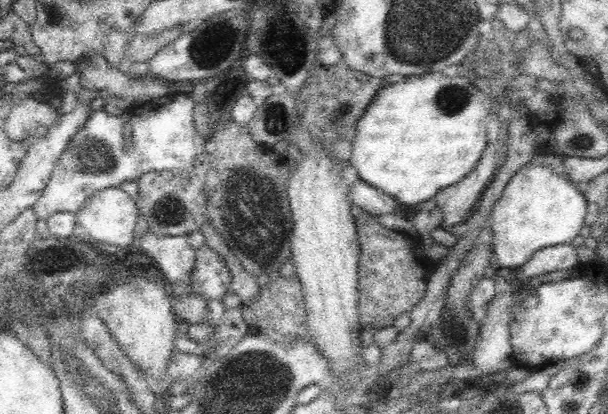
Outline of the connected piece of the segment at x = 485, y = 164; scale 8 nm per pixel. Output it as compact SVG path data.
M490 142L482 154L483 158L460 184L443 188L435 194L436 206L443 212L443 227L450 230L458 222L464 221L467 213L476 205L498 168L495 157L499 150L497 142Z

